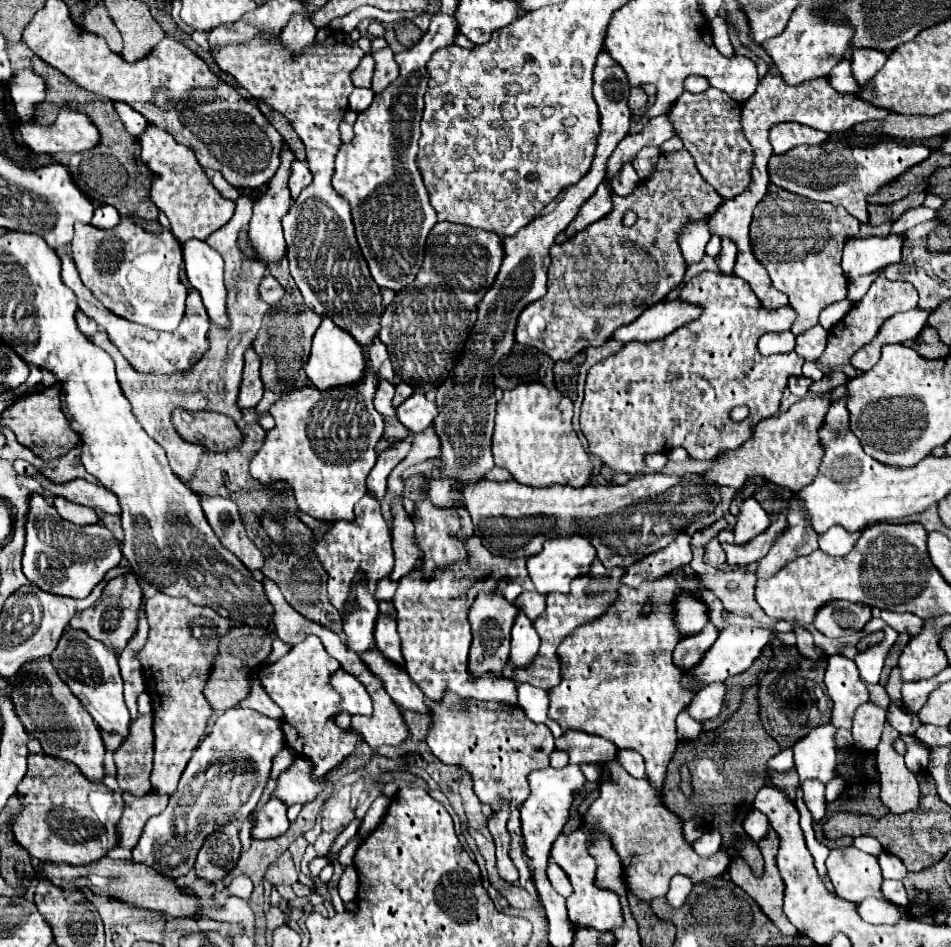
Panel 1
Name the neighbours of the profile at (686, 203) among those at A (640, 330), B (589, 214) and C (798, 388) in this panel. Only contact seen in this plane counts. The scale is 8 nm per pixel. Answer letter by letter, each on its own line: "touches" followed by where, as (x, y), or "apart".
A: touches (638, 316)
B: touches (597, 219)
C: apart

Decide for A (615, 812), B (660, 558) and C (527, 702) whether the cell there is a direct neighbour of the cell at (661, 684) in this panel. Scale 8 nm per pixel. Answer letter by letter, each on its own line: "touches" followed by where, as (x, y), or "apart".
A: touches (594, 735)
B: touches (643, 581)
C: touches (548, 714)

